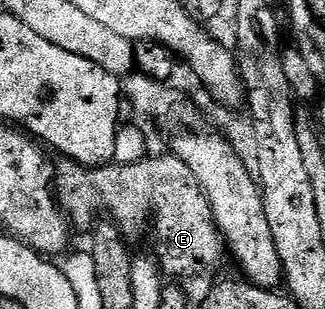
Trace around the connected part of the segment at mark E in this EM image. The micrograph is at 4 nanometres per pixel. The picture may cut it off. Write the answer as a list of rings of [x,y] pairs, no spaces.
[[[174,152],[164,158],[148,156],[132,166],[108,164],[88,168],[70,160],[57,166],[57,198],[63,213],[79,226],[96,225],[100,216],[109,216],[124,235],[139,230],[139,221],[147,213],[155,214],[154,257],[164,275],[175,278],[195,278],[207,274],[225,258],[223,234],[217,228],[213,208],[189,164]]]

